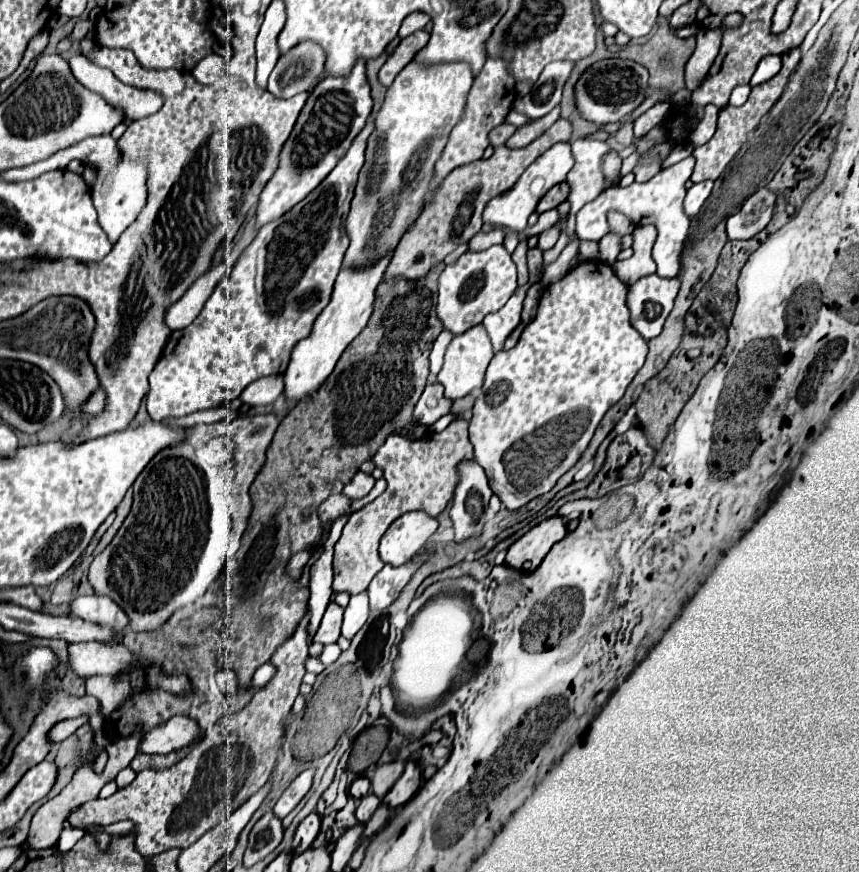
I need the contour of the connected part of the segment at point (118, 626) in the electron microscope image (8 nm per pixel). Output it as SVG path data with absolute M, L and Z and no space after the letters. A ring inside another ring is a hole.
M93 593L93 595L77 597L75 601L69 603L69 615L81 617L81 619L97 623L97 625L107 625L119 637L123 637L129 627L127 613L115 601L111 601L107 595Z

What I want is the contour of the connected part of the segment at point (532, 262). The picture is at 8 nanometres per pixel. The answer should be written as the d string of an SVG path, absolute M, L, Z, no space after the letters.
M531 247L527 251L527 263L529 263L529 283L535 283L539 267L541 267L541 249L539 247Z

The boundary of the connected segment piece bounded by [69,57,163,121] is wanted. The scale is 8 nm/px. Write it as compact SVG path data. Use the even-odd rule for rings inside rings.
M71 57L69 67L83 87L99 93L109 105L119 107L131 121L157 113L163 103L157 93L133 89L120 82L109 69L97 67L85 57Z

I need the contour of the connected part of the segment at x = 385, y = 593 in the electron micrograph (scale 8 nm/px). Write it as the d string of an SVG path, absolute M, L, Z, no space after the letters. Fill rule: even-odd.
M421 551L419 555L415 555L409 563L399 567L385 565L371 581L369 585L369 605L373 609L385 609L389 607L401 593L401 589L409 583L409 579L413 577L413 573L417 571L417 567L427 559L427 551Z

